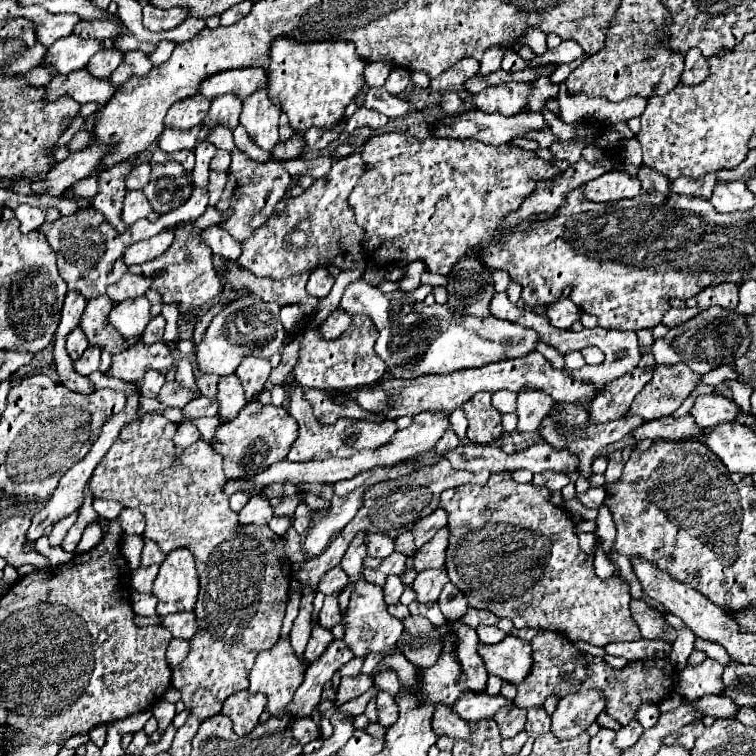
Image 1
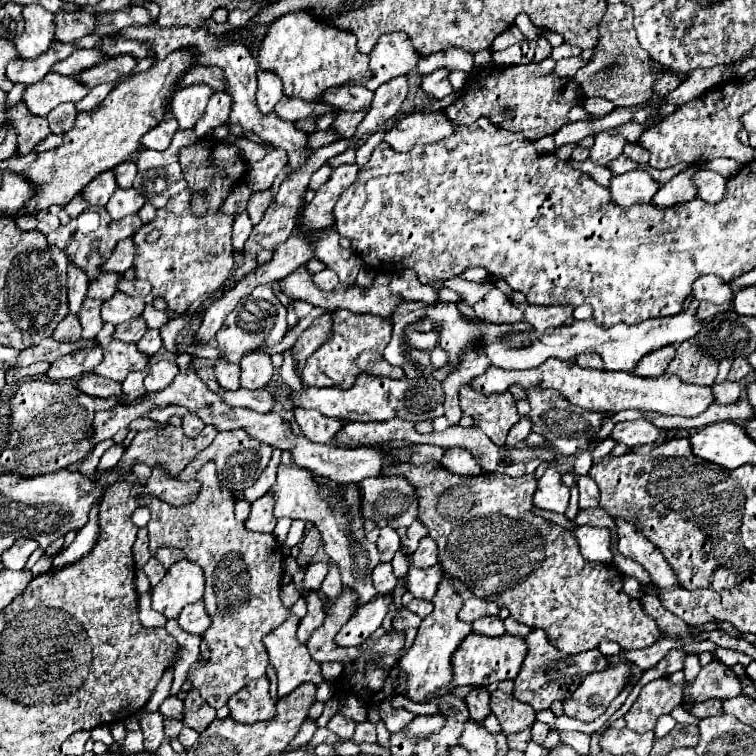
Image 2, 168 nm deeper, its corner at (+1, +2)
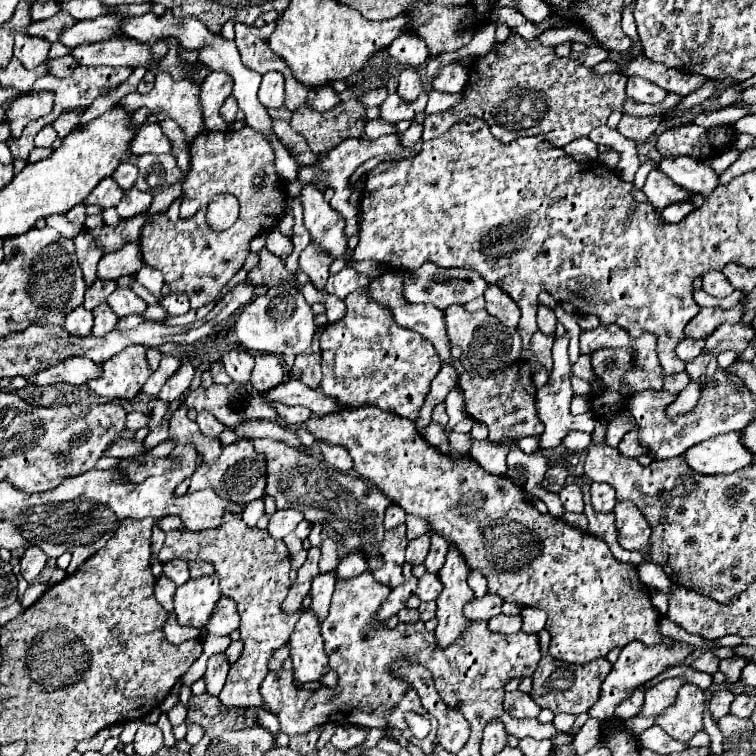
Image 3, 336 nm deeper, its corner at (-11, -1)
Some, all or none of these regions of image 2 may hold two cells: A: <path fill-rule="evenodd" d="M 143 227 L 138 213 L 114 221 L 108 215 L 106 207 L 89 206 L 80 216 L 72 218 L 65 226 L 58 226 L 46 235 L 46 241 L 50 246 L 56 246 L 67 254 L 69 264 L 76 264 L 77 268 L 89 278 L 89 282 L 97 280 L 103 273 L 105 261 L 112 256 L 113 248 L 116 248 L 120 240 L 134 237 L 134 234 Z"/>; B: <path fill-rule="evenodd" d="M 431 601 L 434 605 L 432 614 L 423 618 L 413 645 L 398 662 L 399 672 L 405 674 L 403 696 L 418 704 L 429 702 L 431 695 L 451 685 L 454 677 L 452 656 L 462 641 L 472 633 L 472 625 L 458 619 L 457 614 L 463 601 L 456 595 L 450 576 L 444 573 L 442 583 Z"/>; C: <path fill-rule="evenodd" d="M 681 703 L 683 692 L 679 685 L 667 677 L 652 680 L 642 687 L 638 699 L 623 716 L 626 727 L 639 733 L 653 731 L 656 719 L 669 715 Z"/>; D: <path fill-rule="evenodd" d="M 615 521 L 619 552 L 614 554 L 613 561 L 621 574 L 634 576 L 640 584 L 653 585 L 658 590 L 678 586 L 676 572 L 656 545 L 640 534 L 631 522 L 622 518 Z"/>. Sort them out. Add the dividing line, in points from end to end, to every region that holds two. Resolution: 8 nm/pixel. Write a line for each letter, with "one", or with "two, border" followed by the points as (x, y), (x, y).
A: one
B: one
C: one
D: two, border (618, 552), (637, 562), (647, 573), (651, 584)

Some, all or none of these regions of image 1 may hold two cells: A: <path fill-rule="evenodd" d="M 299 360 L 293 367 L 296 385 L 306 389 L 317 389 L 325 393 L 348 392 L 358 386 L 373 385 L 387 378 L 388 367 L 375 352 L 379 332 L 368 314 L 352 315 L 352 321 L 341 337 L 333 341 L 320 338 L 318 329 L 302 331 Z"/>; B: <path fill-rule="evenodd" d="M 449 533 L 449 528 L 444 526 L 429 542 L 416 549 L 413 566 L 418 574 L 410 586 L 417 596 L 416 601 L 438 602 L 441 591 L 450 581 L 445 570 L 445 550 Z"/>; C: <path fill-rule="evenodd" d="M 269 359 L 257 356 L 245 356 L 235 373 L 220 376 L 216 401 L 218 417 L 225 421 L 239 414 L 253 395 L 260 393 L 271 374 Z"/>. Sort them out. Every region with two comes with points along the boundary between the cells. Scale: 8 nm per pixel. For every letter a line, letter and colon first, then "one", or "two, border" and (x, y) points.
A: one
B: two, border (444, 567), (423, 569), (417, 572)
C: two, border (235, 373), (240, 380), (246, 399)

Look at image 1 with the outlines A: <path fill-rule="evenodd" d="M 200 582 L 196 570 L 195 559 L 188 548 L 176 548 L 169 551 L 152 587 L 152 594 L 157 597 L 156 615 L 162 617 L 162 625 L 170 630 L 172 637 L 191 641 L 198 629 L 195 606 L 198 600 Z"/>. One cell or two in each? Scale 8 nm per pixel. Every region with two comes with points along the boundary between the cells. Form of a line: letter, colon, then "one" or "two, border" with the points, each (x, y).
A: two, border (193, 611), (181, 610), (161, 616)

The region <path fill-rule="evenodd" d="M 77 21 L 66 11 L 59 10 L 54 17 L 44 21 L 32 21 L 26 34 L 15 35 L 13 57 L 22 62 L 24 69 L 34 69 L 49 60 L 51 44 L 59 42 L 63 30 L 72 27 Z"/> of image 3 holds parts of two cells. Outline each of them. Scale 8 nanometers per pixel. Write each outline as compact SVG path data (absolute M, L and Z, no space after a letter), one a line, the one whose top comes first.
M59 10L54 17L44 19L44 21L32 21L30 27L26 29L26 34L40 36L41 39L47 39L53 44L59 42L59 35L63 30L72 27L76 22L66 11Z
M18 33L15 35L13 57L22 62L24 69L34 69L49 60L51 43L40 36Z

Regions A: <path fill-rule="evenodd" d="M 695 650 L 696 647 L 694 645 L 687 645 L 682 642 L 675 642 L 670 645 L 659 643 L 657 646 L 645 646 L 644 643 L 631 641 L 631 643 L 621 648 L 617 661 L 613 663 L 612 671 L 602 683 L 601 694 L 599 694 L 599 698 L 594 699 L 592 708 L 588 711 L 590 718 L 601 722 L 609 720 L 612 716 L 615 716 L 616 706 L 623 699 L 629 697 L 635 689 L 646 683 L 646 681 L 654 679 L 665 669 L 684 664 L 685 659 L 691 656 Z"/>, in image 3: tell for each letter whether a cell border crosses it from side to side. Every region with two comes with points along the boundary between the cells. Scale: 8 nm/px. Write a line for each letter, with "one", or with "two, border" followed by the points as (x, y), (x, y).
A: one

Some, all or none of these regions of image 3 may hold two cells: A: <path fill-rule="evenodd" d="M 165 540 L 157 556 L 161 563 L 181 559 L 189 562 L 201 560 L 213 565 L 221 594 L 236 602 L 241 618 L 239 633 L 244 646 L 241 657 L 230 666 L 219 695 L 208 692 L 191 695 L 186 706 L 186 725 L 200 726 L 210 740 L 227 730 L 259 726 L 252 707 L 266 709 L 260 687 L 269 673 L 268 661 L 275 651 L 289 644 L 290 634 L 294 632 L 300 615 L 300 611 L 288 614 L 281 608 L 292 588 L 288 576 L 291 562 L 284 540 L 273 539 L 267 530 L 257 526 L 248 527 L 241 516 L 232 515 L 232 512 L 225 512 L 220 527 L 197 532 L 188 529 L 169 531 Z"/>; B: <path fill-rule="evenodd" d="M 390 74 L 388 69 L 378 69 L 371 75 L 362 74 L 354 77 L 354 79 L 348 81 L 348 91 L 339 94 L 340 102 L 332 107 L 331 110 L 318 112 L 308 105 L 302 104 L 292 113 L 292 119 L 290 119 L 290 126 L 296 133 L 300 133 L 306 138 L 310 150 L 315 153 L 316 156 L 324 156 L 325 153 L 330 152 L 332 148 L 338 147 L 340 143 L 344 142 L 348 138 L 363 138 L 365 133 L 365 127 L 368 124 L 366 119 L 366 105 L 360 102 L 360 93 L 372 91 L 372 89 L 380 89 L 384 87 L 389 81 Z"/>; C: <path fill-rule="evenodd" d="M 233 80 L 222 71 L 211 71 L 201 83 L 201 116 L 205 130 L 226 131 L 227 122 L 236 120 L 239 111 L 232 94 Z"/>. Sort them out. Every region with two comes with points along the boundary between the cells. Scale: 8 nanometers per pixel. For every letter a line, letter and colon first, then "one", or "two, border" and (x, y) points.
A: two, border (217, 695), (227, 706), (251, 708)
B: one
C: two, border (230, 95), (218, 109), (218, 114), (226, 122)

